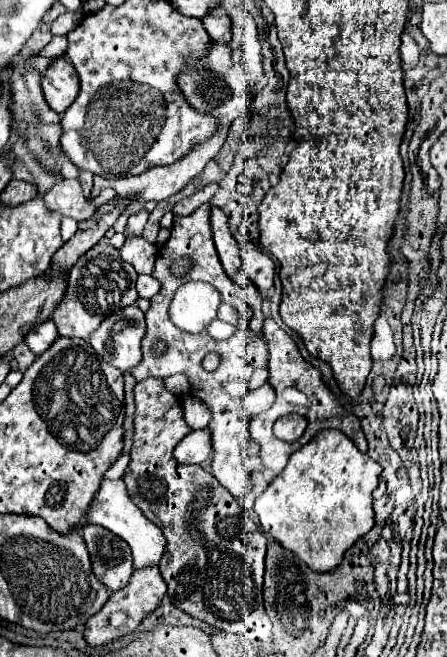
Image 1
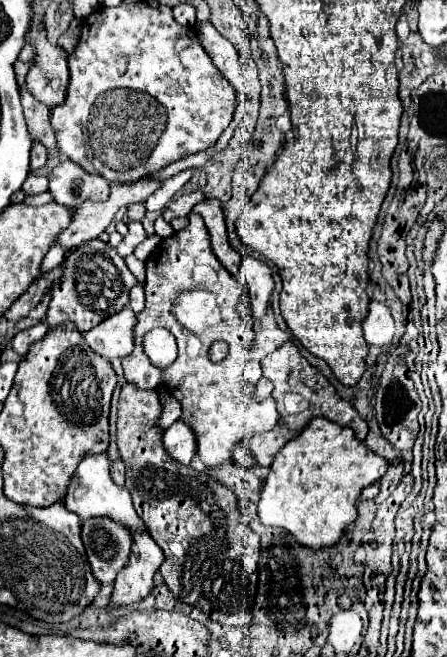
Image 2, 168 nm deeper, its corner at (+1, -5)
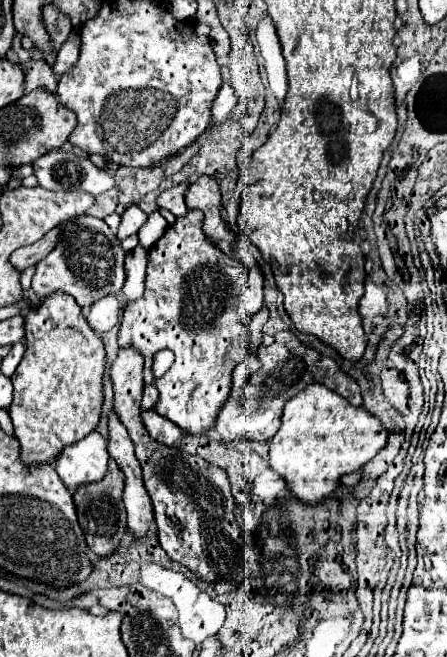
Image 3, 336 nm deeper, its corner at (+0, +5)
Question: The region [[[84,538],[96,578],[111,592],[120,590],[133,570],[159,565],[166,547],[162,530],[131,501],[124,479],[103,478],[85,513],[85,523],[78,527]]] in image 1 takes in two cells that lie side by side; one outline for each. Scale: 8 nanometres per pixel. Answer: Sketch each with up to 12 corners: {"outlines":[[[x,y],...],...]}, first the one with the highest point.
{"outlines":[[[102,479],[85,523],[131,548],[135,569],[159,565],[162,530],[124,479]],[[84,523],[93,574],[120,590],[135,570],[130,546]]]}

